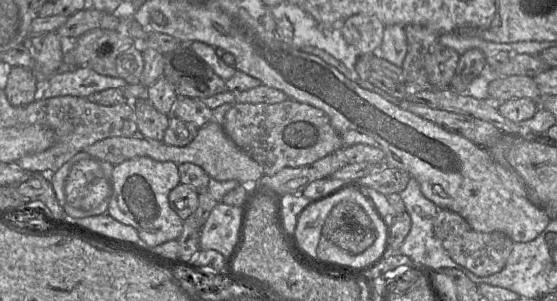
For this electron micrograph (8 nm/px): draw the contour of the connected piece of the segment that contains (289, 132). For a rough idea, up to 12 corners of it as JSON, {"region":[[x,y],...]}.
{"region":[[293,99],[236,103],[221,126],[266,176],[342,149]]}

